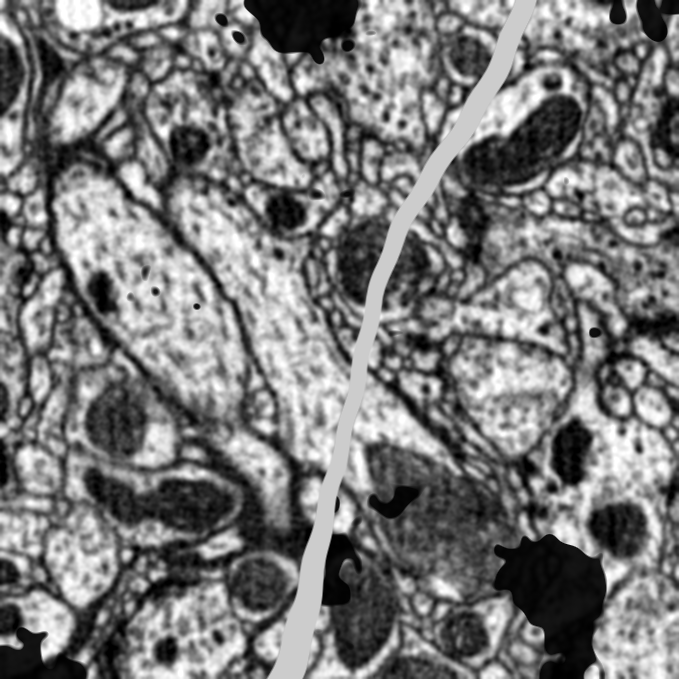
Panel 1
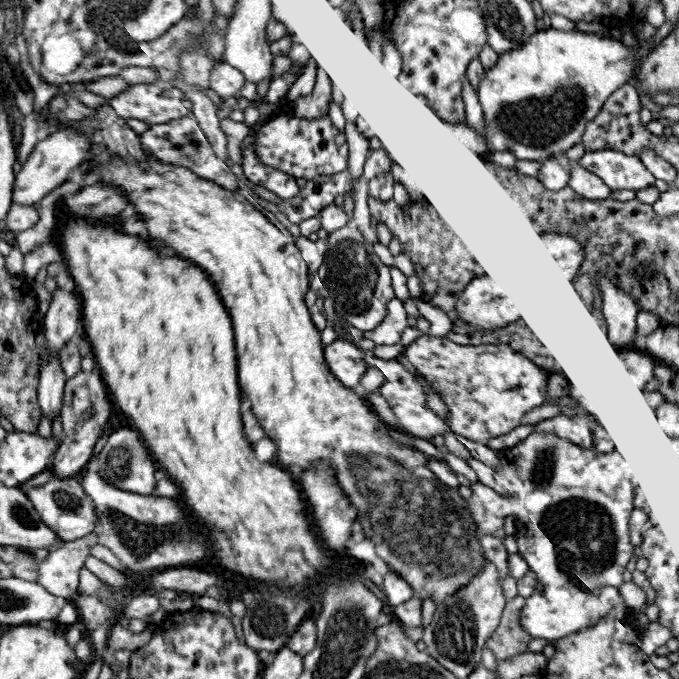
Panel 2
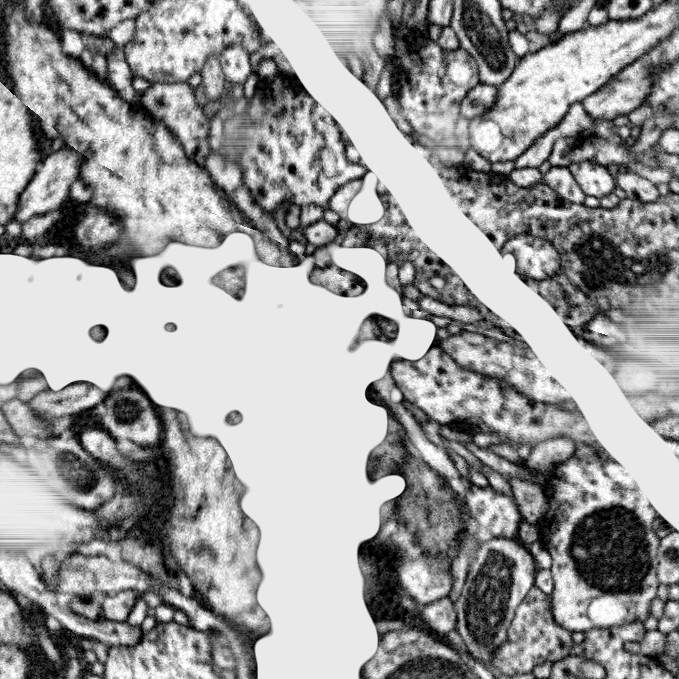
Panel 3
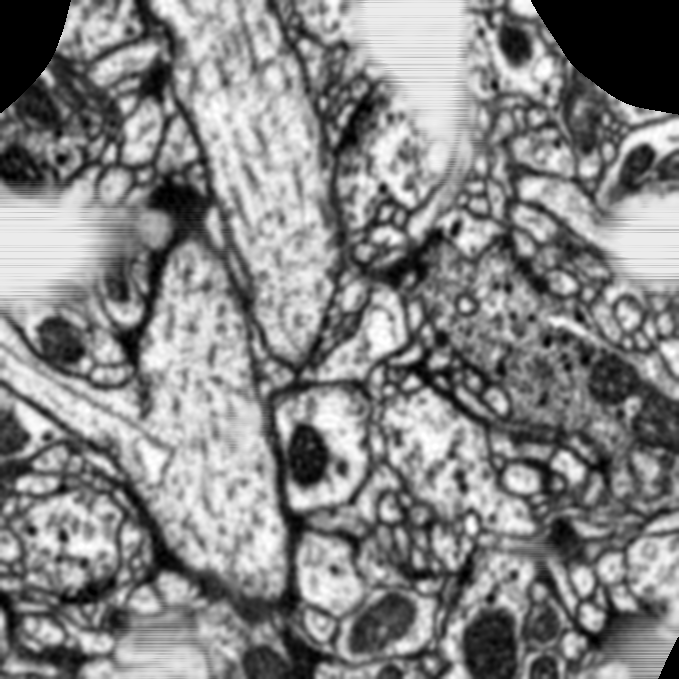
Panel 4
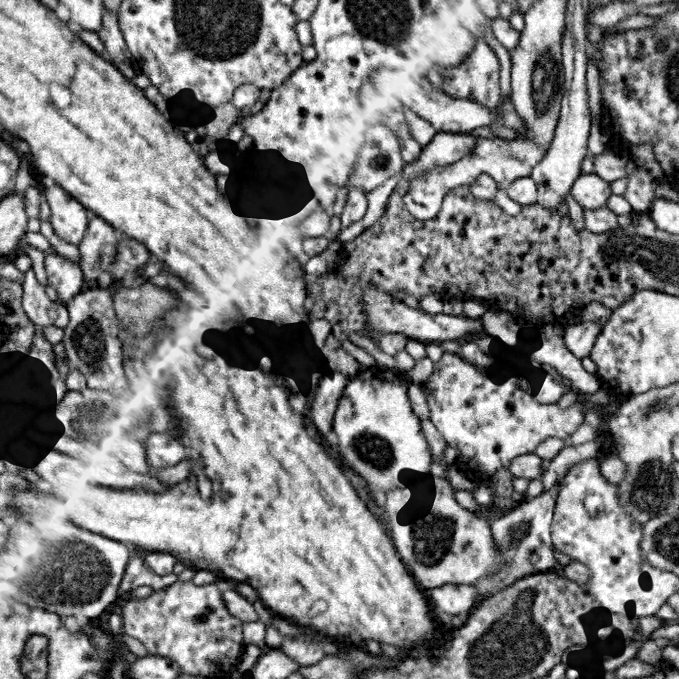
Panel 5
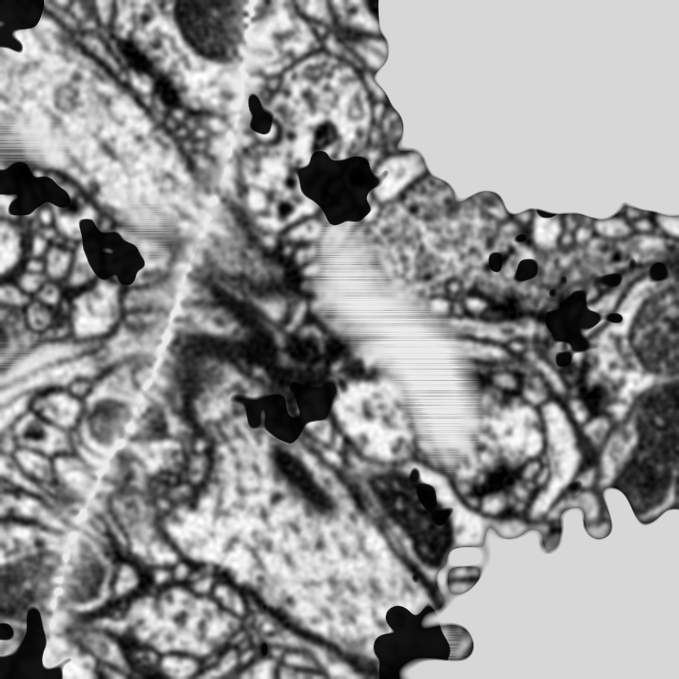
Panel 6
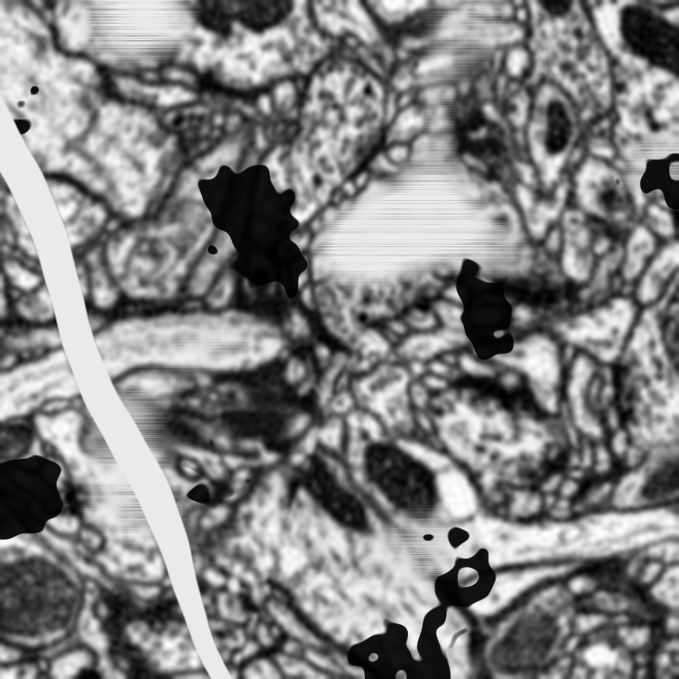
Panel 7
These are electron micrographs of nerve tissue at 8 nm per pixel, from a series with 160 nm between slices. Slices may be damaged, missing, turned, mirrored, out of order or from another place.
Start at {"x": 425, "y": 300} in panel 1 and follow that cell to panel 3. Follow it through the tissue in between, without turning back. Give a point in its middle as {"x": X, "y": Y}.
{"x": 530, "y": 256}

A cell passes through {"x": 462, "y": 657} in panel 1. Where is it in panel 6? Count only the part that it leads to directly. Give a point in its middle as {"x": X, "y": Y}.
{"x": 563, "y": 446}

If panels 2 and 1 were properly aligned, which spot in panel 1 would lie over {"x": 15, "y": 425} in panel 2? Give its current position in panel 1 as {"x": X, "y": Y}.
{"x": 3, "y": 367}

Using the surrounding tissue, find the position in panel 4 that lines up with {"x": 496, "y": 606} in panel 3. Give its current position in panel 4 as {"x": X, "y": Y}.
{"x": 367, "y": 649}

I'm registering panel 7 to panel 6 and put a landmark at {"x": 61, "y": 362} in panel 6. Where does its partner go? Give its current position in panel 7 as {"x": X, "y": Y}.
{"x": 35, "y": 379}

